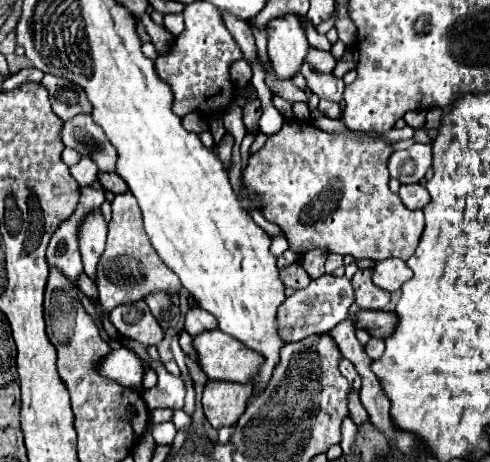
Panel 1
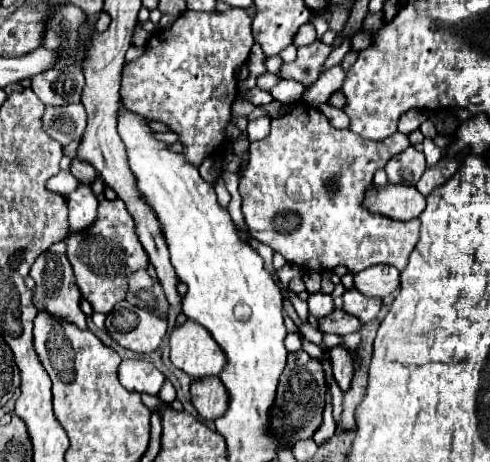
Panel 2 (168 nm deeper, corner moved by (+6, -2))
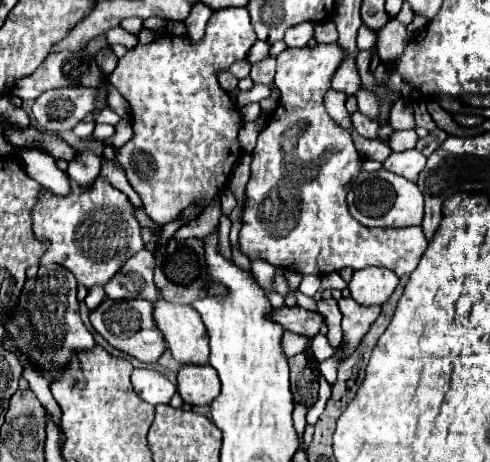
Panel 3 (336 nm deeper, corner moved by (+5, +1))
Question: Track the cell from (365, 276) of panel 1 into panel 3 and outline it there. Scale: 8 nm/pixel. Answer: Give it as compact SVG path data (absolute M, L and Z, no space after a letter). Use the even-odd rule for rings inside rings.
M341 297L337 301L337 305L339 305L339 311L343 313L343 341L341 341L339 349L343 351L343 359L347 359L347 357L351 357L351 351L355 351L355 347L359 345L363 335L369 331L373 321L379 317L381 309L377 305L359 307L351 297L349 299Z

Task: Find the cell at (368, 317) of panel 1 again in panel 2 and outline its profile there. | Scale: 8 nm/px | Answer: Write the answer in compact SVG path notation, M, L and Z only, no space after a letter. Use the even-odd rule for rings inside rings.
M334 310L330 316L320 320L322 332L332 332L332 334L340 334L340 336L360 332L360 328L362 328L362 322L356 316L352 318L348 312L342 312L342 310Z

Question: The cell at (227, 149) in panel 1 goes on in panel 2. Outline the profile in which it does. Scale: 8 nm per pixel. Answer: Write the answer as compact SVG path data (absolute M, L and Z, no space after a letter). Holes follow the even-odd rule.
M221 176L218 177L218 179L214 185L214 188L215 188L215 192L217 194L218 203L222 207L227 207L231 200L231 196L230 196L229 192L227 191L227 189L225 188L225 184L224 184Z

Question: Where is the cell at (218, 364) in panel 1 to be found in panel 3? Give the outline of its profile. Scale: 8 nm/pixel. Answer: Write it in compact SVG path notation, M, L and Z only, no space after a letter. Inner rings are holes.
M163 299L153 309L155 325L179 363L205 365L209 361L209 341L205 325L191 305L171 305Z

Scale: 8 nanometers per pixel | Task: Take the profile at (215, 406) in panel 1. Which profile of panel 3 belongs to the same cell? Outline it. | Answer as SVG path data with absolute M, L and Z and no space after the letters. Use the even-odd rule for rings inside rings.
M181 365L177 373L177 391L189 405L209 405L219 395L217 371L207 365Z

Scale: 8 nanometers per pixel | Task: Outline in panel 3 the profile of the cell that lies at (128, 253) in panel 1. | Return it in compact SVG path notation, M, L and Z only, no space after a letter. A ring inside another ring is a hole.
M97 177L91 189L83 189L81 185L75 185L75 181L71 181L71 191L67 195L55 195L51 189L41 187L39 203L35 203L35 209L33 209L33 231L35 231L35 237L39 237L39 241L43 239L49 241L49 249L45 249L39 265L49 265L49 263L63 265L75 275L77 283L85 285L87 289L93 287L95 283L105 285L131 255L143 249L141 225L135 217L133 203L123 191L115 189L103 177Z

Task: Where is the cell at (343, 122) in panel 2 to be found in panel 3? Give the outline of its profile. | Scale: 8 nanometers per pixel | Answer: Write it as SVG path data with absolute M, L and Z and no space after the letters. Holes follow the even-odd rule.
M353 113L353 127L357 129L359 135L367 137L367 139L377 139L379 135L379 123L371 121L369 117L363 117L363 113Z

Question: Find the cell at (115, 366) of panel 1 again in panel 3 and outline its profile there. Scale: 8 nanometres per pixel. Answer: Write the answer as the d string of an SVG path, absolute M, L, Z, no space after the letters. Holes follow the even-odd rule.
M135 369L131 375L135 393L151 405L169 405L177 393L175 385L155 369Z

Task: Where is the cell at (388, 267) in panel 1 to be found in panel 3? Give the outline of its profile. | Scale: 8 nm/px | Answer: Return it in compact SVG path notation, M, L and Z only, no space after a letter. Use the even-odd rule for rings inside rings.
M365 267L353 273L349 291L359 305L371 307L371 305L383 305L395 291L397 283L399 283L399 277L395 277L391 269Z

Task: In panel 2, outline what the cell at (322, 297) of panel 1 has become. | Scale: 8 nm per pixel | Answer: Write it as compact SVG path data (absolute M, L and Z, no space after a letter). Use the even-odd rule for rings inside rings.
M320 290L320 292L308 294L306 304L308 304L310 314L312 314L316 320L320 320L320 318L328 316L330 312L334 312L334 300L332 300L332 294L326 294L326 292L322 292L322 290Z

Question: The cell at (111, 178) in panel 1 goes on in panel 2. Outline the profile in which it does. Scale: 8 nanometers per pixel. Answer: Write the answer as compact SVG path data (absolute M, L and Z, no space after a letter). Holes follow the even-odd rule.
M74 160L74 162L72 162L72 174L74 174L80 182L88 182L88 184L92 184L92 182L98 178L98 172L96 172L90 164L80 162L80 160Z

